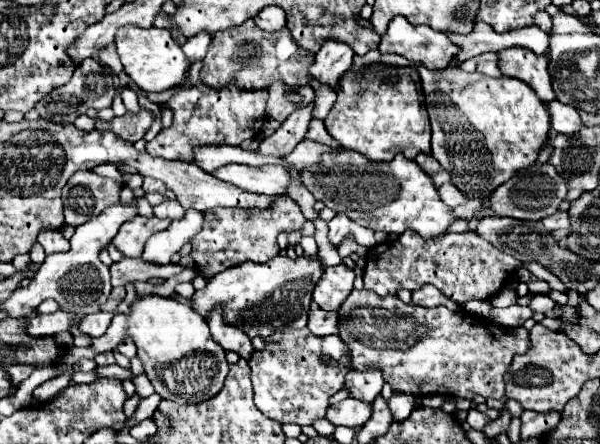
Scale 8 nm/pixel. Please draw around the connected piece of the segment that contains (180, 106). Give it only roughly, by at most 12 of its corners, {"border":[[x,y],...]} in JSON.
{"border":[[193,85],[167,101],[173,125],[149,155],[191,161],[195,145],[241,145],[267,91]]}

